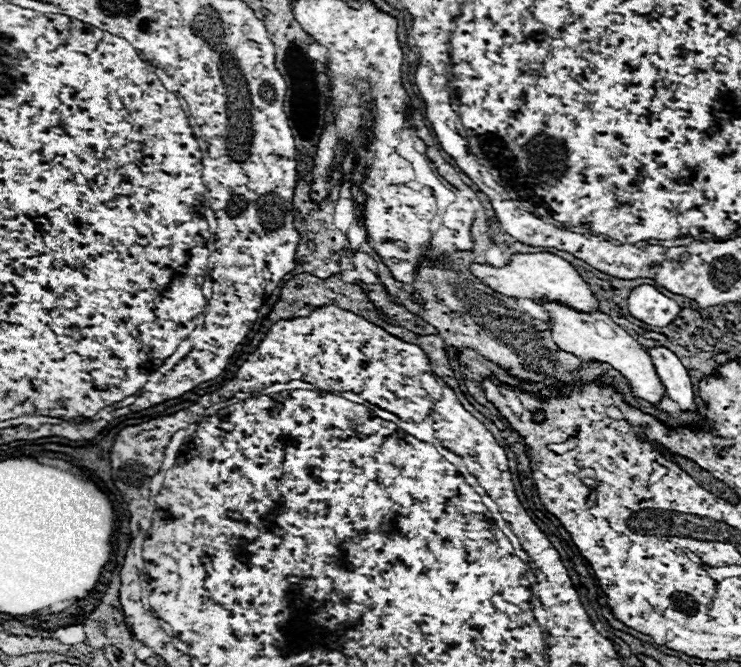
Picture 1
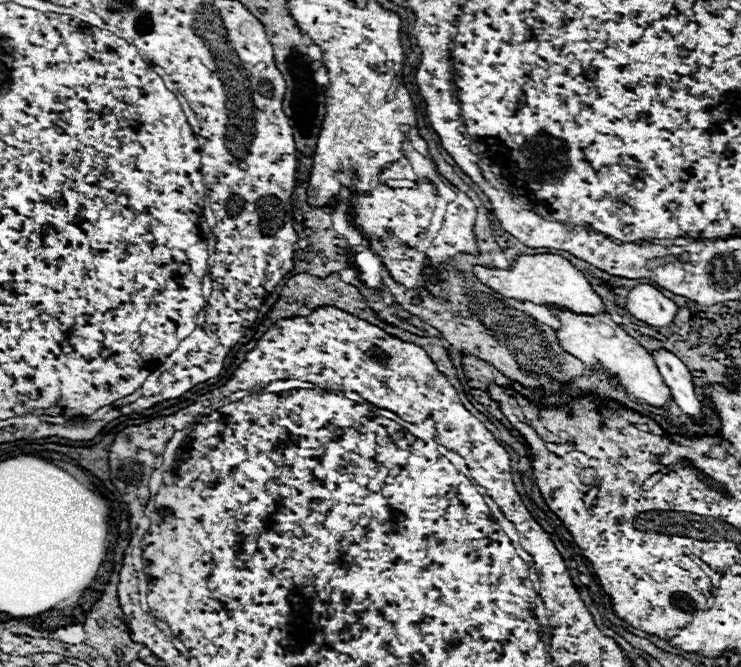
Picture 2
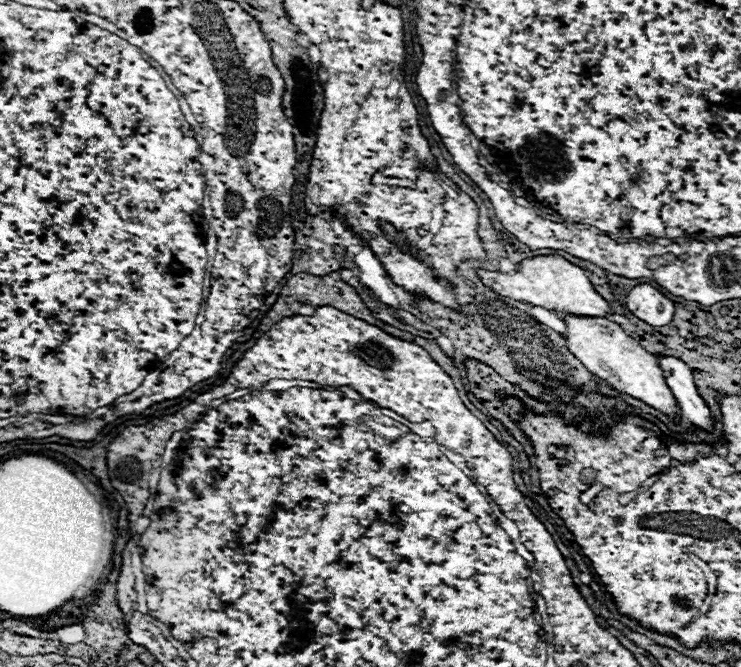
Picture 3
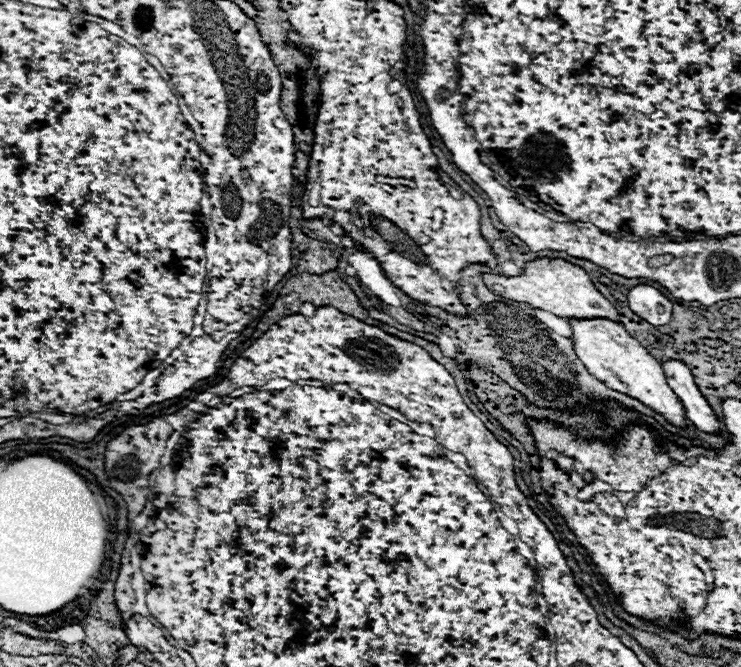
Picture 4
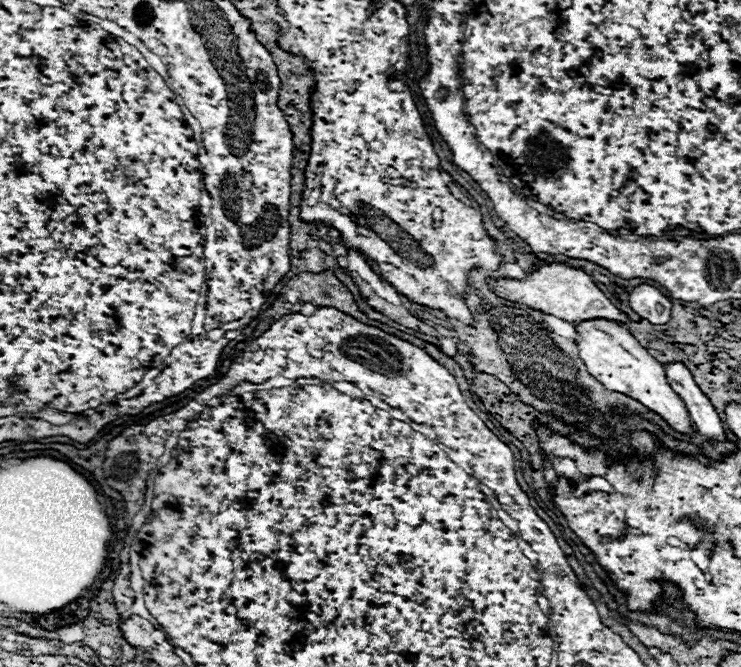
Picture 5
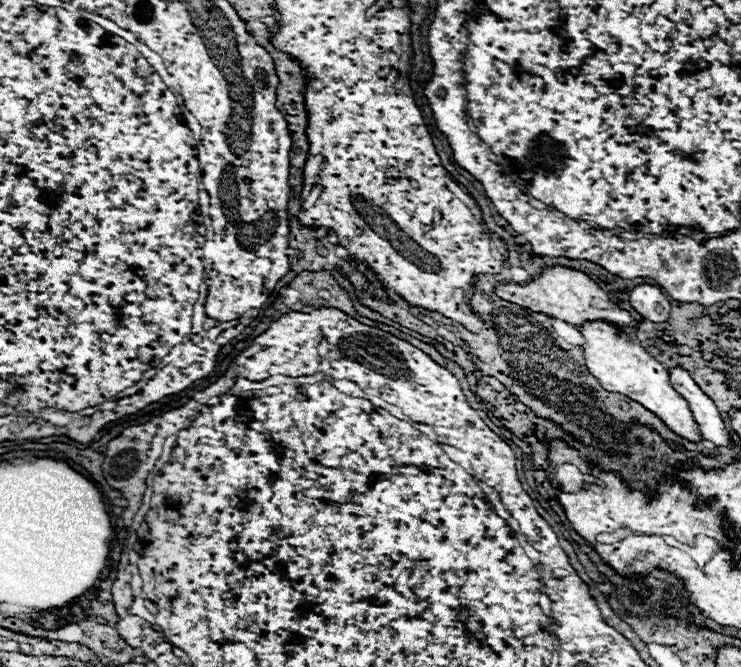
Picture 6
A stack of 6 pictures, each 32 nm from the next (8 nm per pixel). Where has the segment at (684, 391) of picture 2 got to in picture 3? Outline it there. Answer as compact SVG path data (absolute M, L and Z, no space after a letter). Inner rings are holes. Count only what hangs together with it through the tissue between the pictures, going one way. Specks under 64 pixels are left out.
M658 356L658 366L660 366L660 370L666 378L666 384L672 390L682 414L688 420L692 420L696 426L712 430L714 424L712 424L710 410L696 390L690 368L674 356Z

